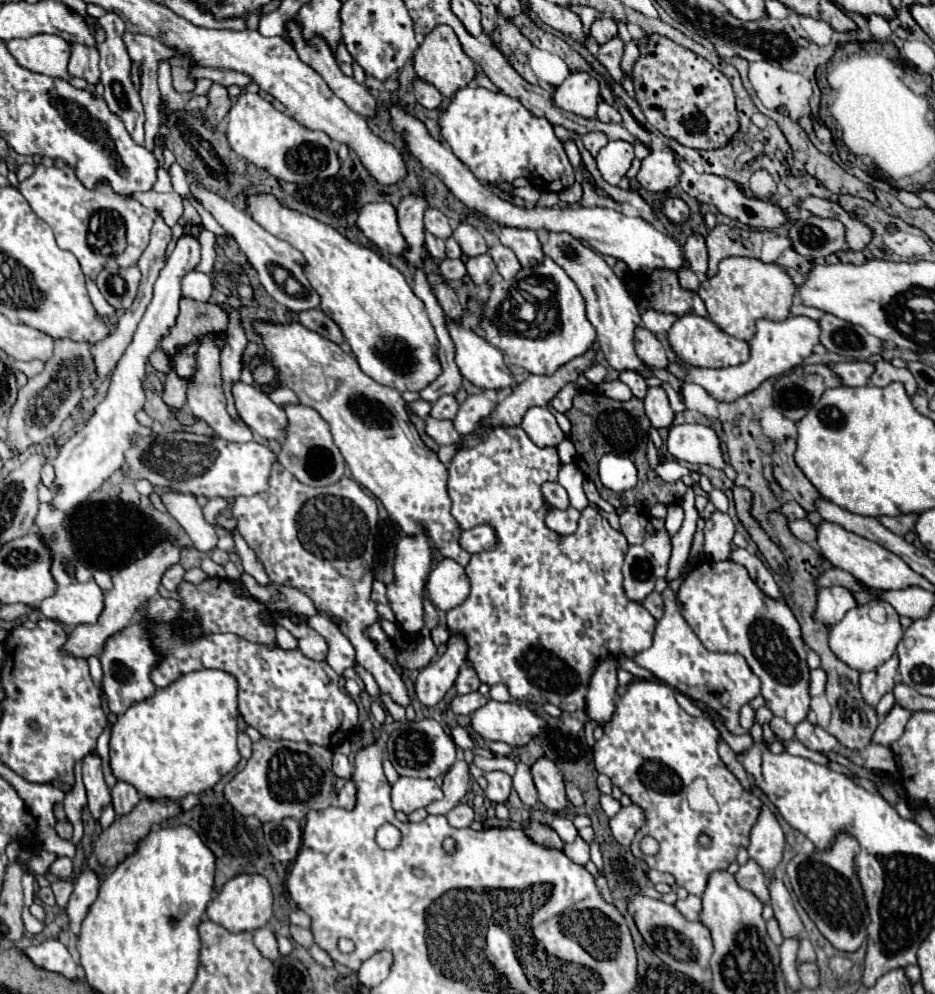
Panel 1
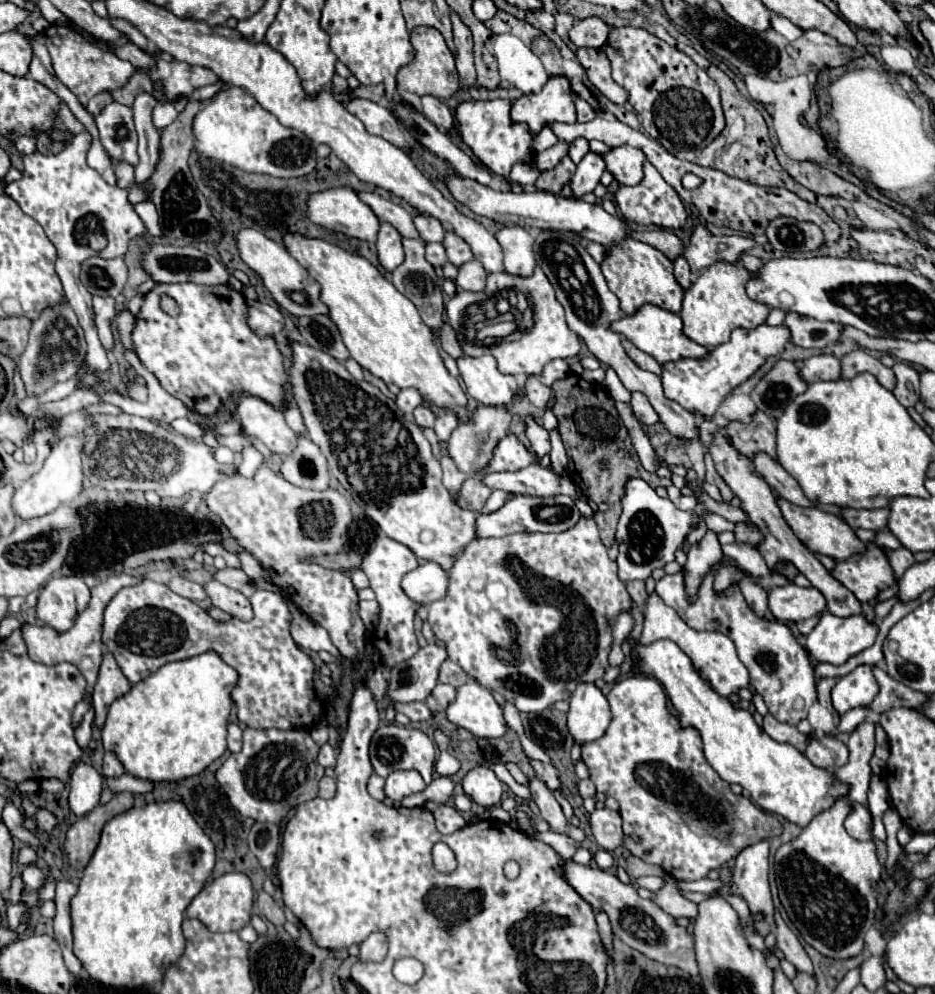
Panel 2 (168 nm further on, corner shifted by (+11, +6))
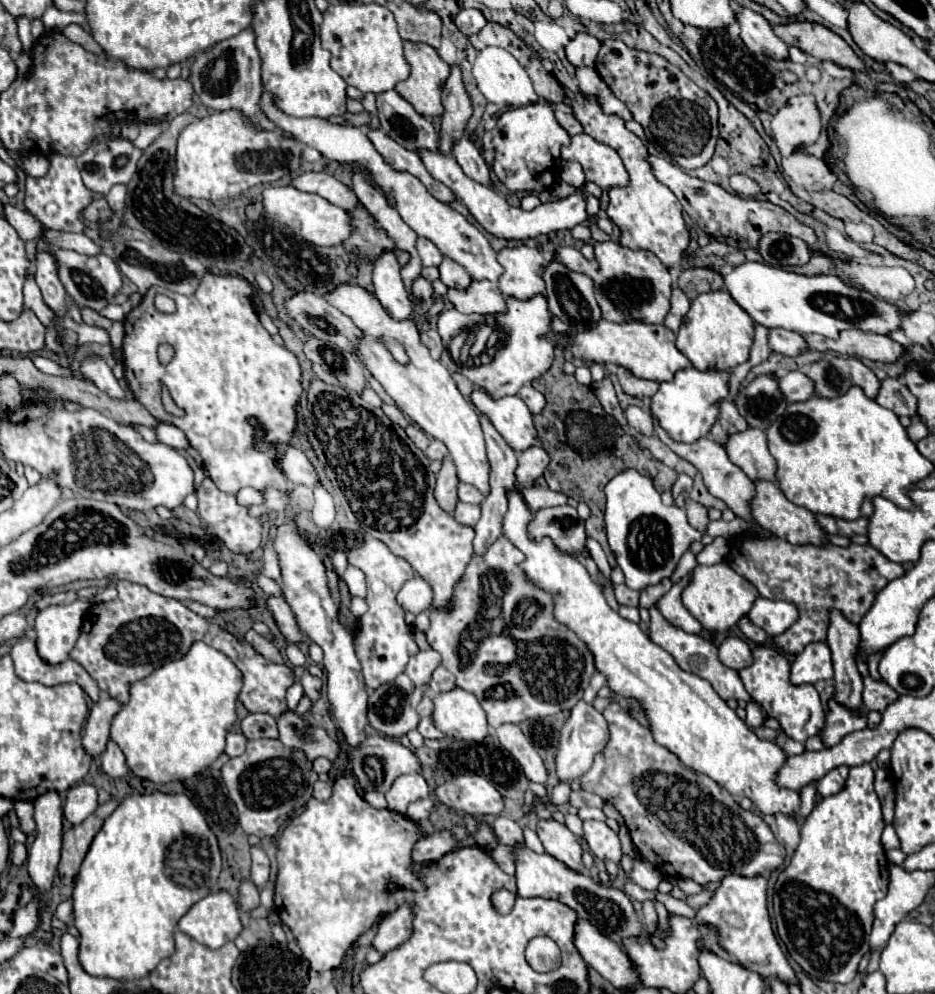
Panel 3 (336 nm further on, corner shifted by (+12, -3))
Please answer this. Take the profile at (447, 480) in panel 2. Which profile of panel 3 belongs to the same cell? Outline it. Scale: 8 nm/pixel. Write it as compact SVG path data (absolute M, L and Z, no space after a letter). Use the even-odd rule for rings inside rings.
M458 500L452 516L460 522L460 524L468 524L468 526L474 526L478 522L478 516L480 516L480 506L478 504L462 504Z

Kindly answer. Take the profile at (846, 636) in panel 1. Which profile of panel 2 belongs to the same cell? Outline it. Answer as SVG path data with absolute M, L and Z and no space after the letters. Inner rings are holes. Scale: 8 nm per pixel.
M827 611L821 615L819 623L815 629L807 635L805 641L805 651L809 657L813 657L817 663L831 663L831 665L841 665L849 657L857 655L859 651L871 647L877 637L877 625L867 623L863 615L855 615L851 619L835 619L835 615L827 615Z

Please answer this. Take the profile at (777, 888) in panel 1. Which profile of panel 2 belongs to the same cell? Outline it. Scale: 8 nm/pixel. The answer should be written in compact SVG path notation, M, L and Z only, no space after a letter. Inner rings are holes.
M775 913L775 921L777 921L777 931L775 931L775 935L777 935L777 947L785 953L785 959L789 963L793 963L799 973L813 975L811 959L807 957L807 953L796 930L787 927L779 913Z

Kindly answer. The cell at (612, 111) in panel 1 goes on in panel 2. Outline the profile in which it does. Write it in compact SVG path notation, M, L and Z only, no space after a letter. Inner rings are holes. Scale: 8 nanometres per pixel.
M573 97L573 103L575 103L575 109L577 109L577 121L579 123L587 123L595 117L595 111L591 109L591 105L579 97Z

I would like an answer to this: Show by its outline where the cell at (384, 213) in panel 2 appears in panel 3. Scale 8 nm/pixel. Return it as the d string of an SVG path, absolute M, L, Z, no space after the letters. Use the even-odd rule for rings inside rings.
M306 172L294 178L294 188L302 190L302 192L312 192L312 194L320 194L322 198L326 198L328 202L354 212L360 202L358 196L354 196L354 190L346 184L342 184L340 180L336 180L330 174L324 172Z

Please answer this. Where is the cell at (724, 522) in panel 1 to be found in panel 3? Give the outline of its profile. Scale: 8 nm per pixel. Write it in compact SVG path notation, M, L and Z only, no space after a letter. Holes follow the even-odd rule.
M686 574L680 582L676 582L670 588L670 592L666 592L660 598L658 610L674 626L680 626L682 630L692 632L692 634L700 634L702 624L698 624L698 620L694 620L694 616L690 616L690 612L686 612L686 606L682 604L682 588L686 588L686 580L690 580L690 574Z

